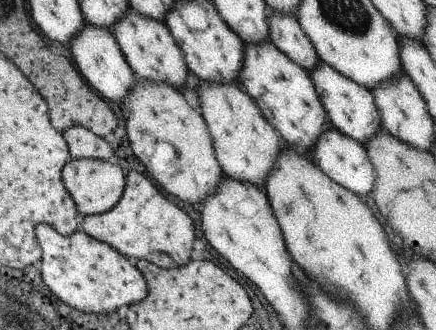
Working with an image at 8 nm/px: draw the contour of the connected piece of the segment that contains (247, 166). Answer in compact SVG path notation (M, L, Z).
M202 82L196 88L201 116L205 121L215 160L232 179L262 189L278 148L278 133L264 119L253 99L234 82Z

